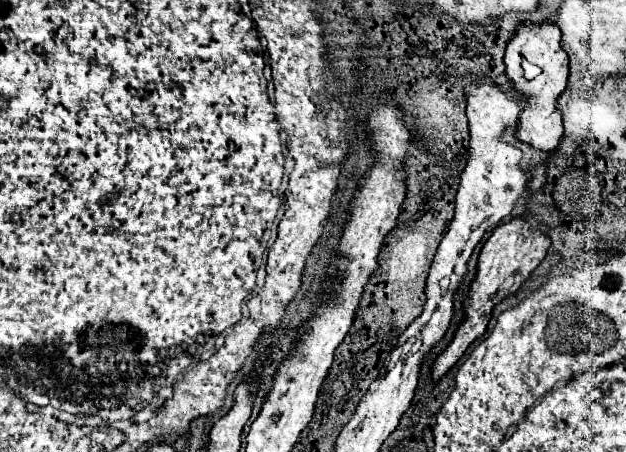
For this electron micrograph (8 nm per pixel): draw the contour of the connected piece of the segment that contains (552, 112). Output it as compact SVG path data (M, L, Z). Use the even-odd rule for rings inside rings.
M521 22L515 36L507 42L505 48L505 66L507 66L507 76L513 80L515 90L525 94L527 100L521 102L523 114L521 114L521 124L519 132L515 134L521 142L529 142L531 146L539 150L553 152L559 146L561 134L563 134L563 124L561 124L561 114L555 108L557 96L565 90L567 78L569 78L569 56L561 46L561 30L553 22ZM527 60L531 64L537 64L543 72L527 80L523 76L521 62Z

